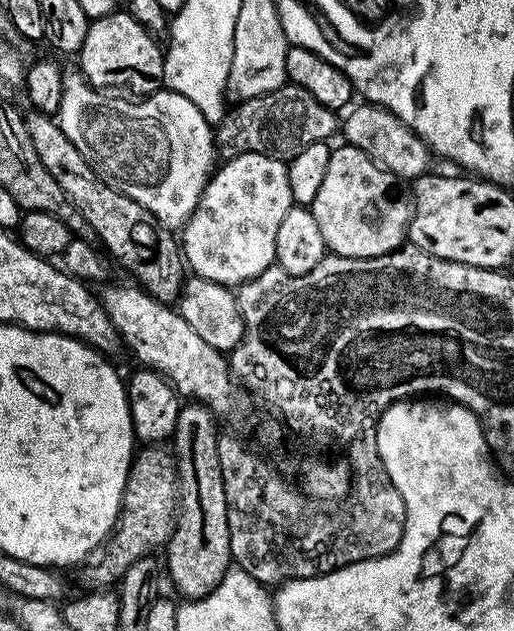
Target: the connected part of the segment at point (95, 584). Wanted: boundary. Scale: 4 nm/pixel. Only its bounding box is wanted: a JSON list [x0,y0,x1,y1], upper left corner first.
[76,446,177,590]

